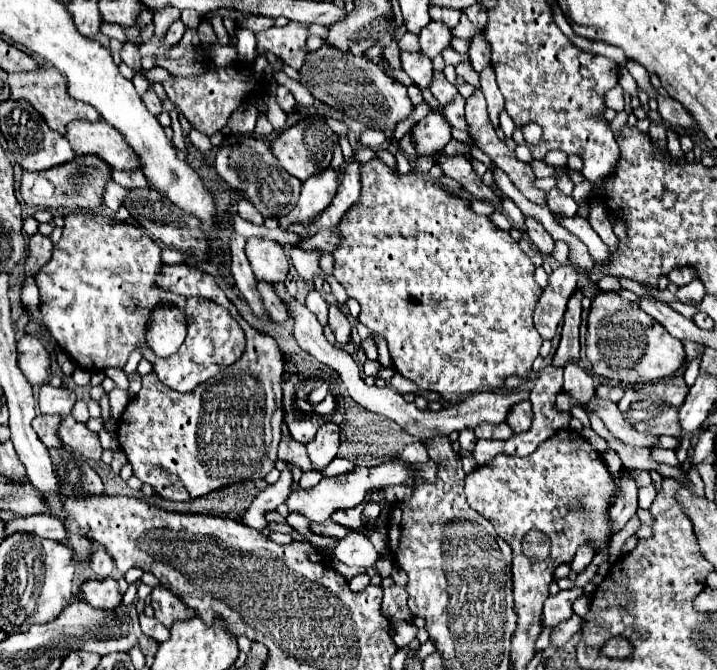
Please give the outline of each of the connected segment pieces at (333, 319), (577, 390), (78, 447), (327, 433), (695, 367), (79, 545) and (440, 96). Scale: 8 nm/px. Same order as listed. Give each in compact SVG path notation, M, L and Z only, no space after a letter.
M337 305L329 307L329 327L335 333L337 343L341 343L341 345L351 343L351 325Z
M567 363L565 365L565 383L563 383L563 391L571 393L571 397L579 403L589 403L589 399L595 393L595 381L593 377L583 371L579 365L575 363Z
M71 415L61 419L57 435L63 441L63 445L81 453L85 459L89 459L89 461L101 459L103 449L101 449L97 433L91 433L85 423L77 423Z
M335 423L321 425L315 439L307 443L307 451L315 469L323 469L325 465L329 465L335 459L337 449L339 449L339 427Z
M701 355L692 360L684 371L684 379L688 387L691 387L699 375L699 367L701 362Z
M67 533L67 539L69 539L73 551L77 553L77 557L81 559L81 565L85 565L85 563L87 563L87 557L89 557L89 553L91 553L91 539L81 537L81 535L77 535L77 533Z
M435 71L435 73L433 73L433 81L431 81L429 89L431 89L433 97L435 97L443 107L457 95L457 87L451 85L441 71Z

